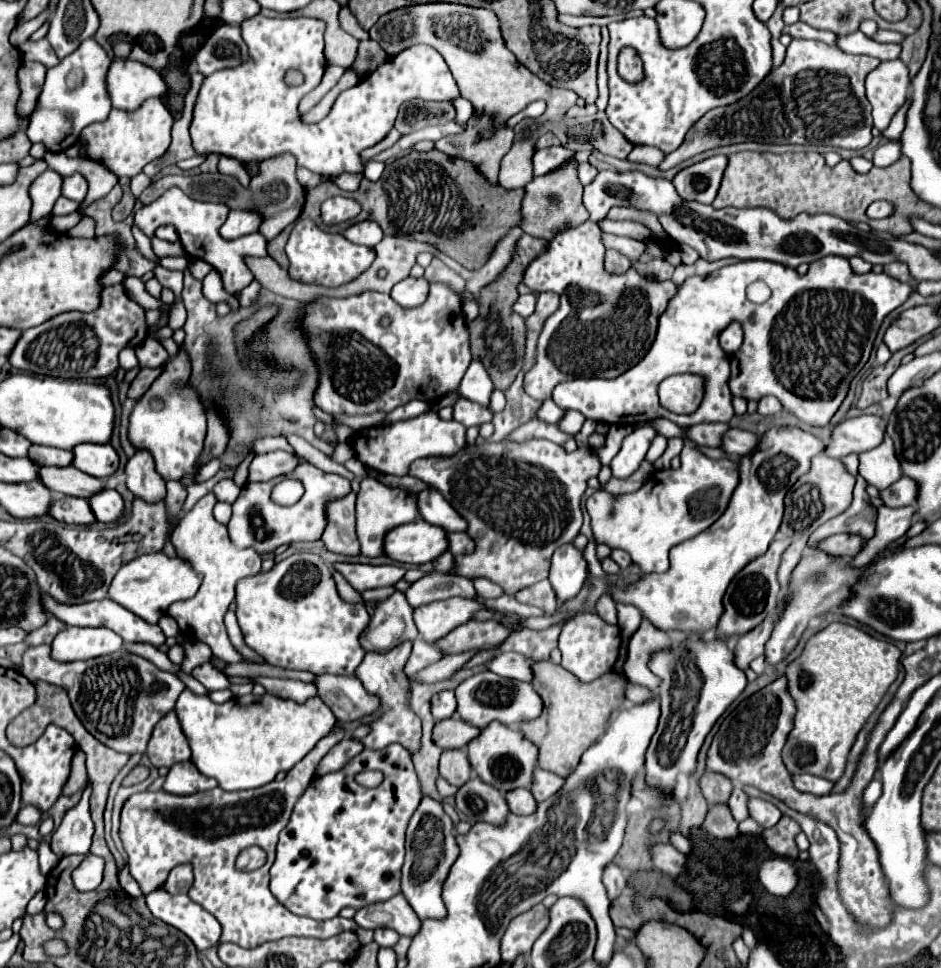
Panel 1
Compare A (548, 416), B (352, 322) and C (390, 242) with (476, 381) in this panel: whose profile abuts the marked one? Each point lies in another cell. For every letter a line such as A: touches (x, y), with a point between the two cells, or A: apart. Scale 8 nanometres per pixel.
A: apart
B: touches (462, 376)
C: apart

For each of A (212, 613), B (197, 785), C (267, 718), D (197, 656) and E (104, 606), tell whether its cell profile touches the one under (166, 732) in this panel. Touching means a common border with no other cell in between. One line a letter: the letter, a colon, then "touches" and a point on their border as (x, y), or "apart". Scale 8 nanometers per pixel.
A: apart
B: touches (179, 762)
C: touches (183, 733)
D: apart
E: apart

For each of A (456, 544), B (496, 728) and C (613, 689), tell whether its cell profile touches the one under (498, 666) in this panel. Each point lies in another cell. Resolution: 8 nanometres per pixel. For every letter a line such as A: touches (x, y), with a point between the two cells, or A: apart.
A: apart
B: apart
C: touches (531, 671)

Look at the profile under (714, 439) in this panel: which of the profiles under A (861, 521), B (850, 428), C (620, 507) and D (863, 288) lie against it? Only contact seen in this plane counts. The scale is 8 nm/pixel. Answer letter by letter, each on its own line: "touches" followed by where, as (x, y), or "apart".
A: apart
B: apart
C: touches (691, 441)
D: touches (706, 422)

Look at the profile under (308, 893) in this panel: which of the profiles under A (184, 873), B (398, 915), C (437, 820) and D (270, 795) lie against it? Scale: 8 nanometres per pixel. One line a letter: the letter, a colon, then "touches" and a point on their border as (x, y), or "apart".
A: apart
B: touches (378, 901)
C: touches (405, 842)
D: touches (274, 861)

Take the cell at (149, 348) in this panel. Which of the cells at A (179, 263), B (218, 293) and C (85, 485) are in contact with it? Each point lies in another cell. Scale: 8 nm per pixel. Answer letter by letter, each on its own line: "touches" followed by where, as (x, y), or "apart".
A: apart
B: apart
C: apart

